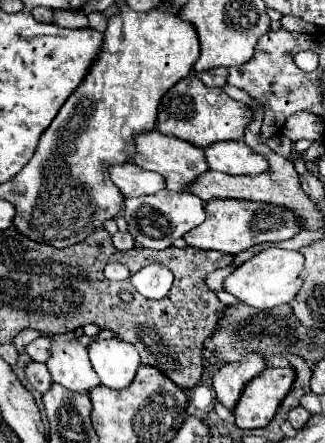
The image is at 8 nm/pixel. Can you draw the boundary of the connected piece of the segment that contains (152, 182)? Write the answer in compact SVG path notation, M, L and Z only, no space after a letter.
M135 164L111 166L109 174L111 174L111 180L121 188L125 198L153 194L153 192L159 192L165 188L165 178L161 174L143 170Z

